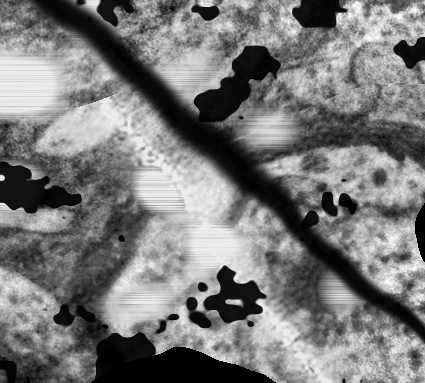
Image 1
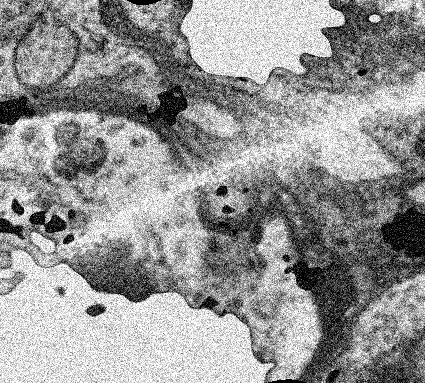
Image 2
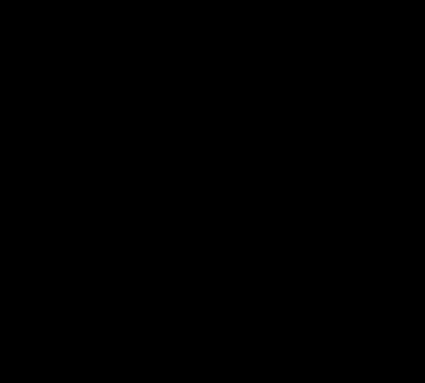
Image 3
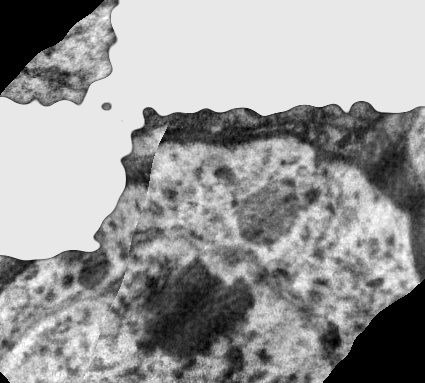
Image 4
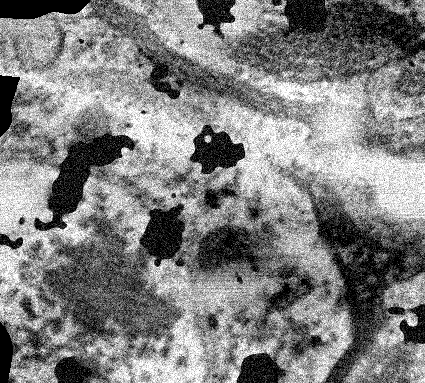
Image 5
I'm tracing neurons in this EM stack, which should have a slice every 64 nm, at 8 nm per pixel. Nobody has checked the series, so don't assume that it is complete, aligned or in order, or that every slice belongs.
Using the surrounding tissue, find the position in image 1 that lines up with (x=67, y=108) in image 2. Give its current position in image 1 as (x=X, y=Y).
(x=315, y=141)

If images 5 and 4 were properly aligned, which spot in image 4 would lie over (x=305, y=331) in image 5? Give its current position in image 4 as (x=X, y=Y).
(x=369, y=233)

